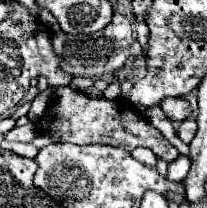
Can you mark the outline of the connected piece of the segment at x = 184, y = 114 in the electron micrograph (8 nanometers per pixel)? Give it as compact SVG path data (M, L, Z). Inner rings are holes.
M165 98L161 108L169 120L185 120L191 116L191 106L185 98Z

